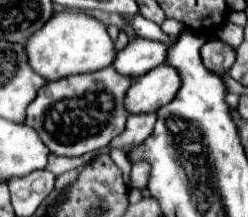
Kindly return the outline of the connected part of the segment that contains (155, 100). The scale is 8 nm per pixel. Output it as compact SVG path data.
M160 65L142 77L136 77L124 97L124 109L130 115L156 113L170 103L180 89L180 77L174 67Z

